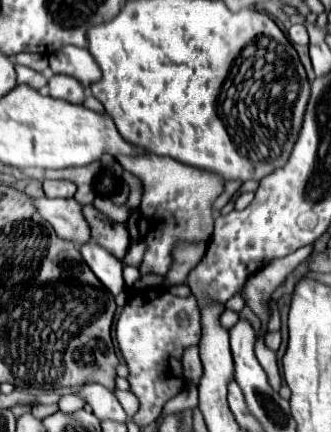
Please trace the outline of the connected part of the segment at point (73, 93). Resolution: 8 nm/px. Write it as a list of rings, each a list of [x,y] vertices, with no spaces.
[[[55,74],[55,76],[49,78],[49,96],[71,102],[71,104],[83,104],[85,90],[75,78]]]

